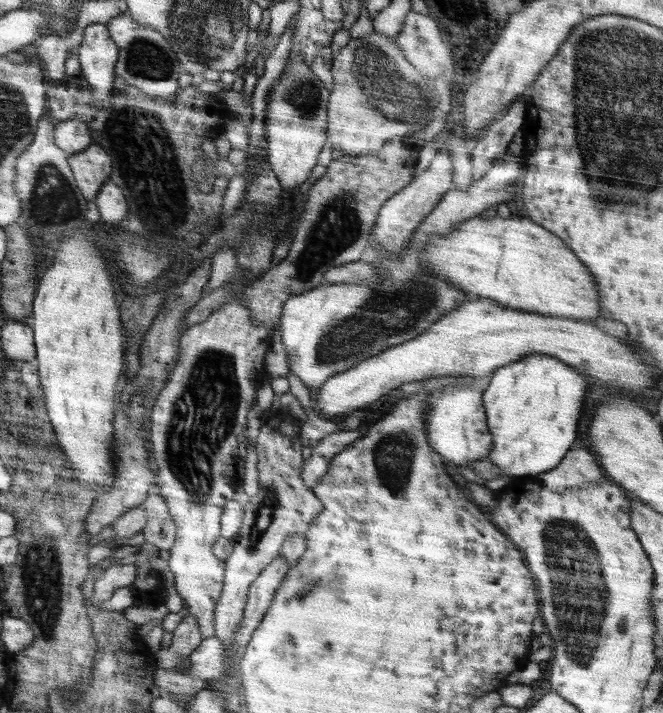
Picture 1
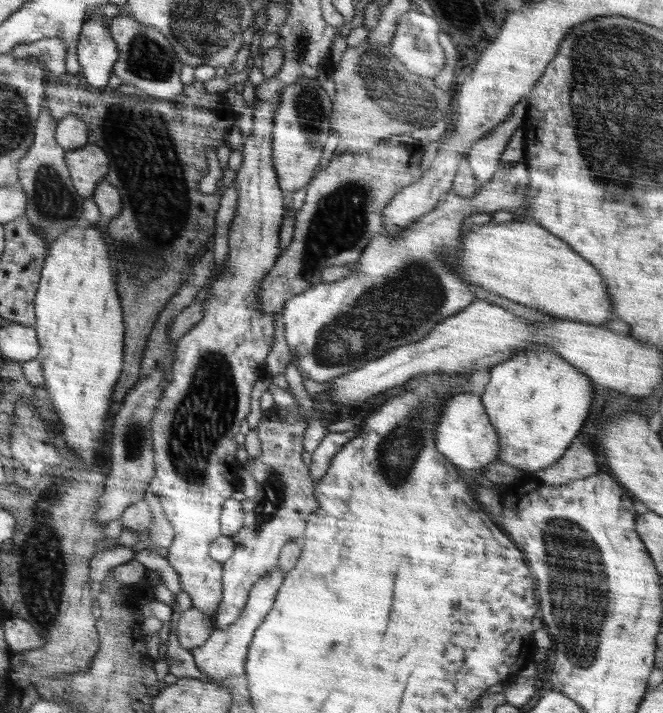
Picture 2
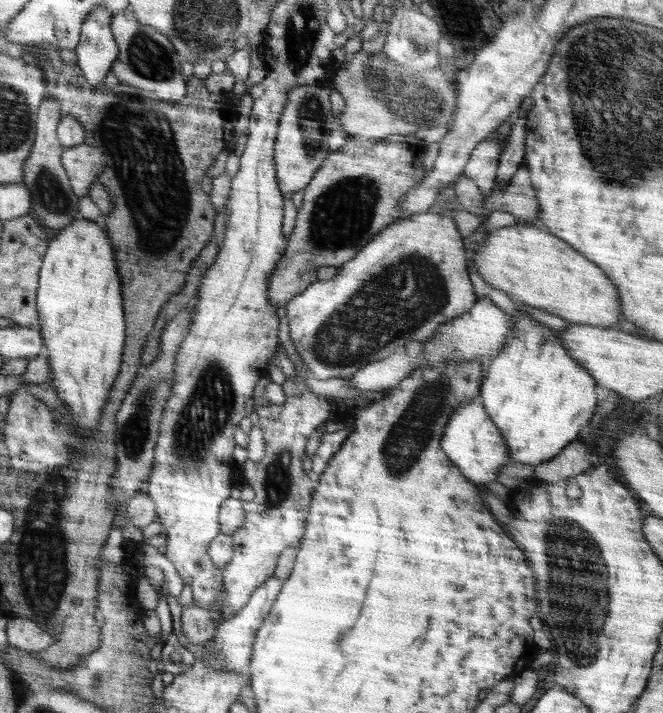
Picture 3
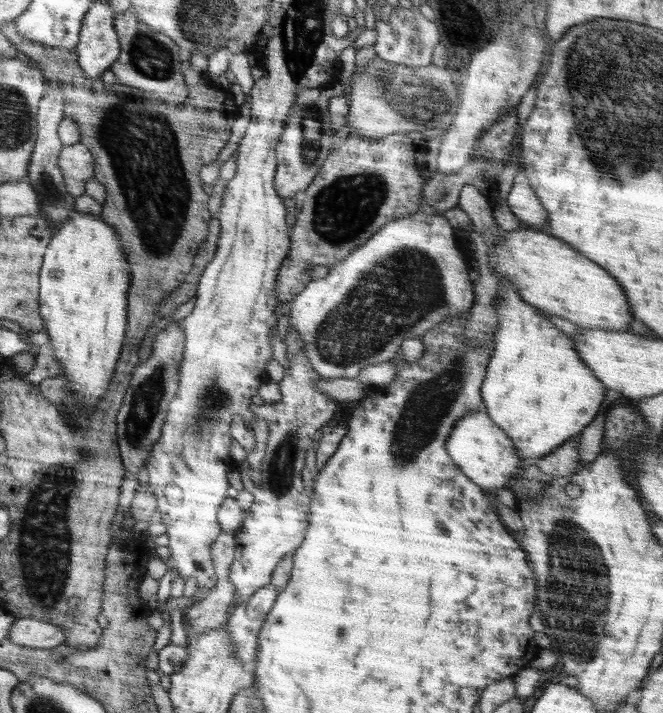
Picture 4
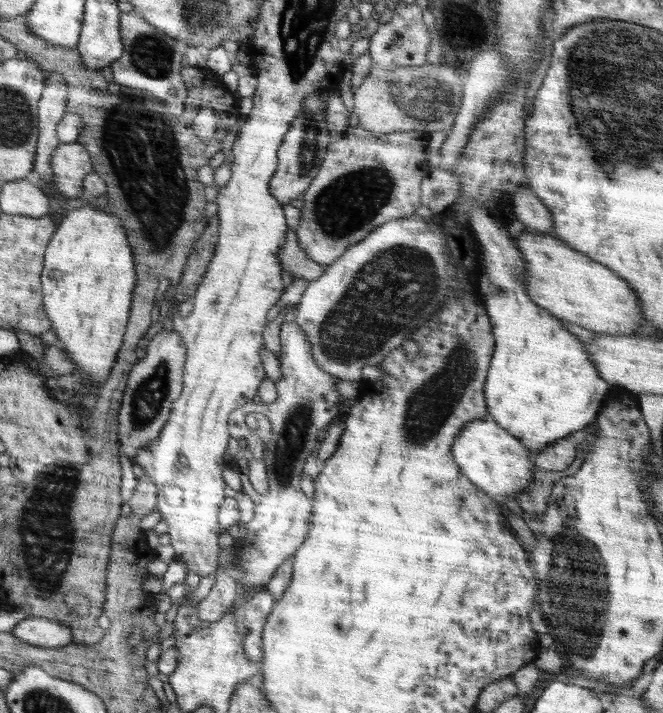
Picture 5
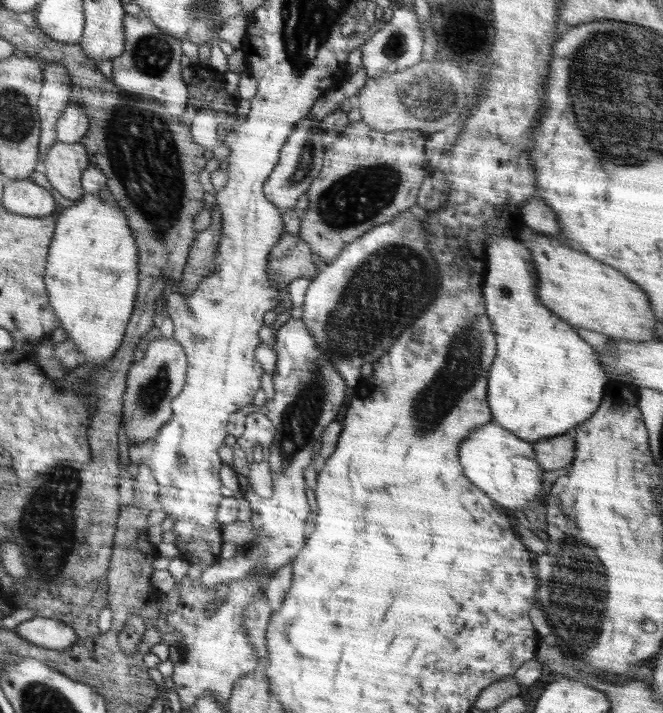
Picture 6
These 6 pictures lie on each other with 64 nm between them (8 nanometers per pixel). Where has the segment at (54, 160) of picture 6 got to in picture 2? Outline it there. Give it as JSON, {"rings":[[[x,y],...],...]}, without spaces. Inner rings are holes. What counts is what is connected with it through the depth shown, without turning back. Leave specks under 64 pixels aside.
{"rings":[[[96,144],[65,151],[65,163],[77,193],[92,198],[96,185],[108,172],[108,155]]]}

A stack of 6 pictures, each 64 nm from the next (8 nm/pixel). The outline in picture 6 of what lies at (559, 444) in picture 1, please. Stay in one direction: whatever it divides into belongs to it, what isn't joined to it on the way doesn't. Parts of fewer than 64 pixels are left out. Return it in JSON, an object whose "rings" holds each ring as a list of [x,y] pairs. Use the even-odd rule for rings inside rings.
{"rings":[[[492,232],[492,238],[490,238],[490,244],[488,244],[487,254],[488,264],[485,265],[483,295],[485,298],[487,315],[491,320],[498,346],[487,380],[487,401],[493,420],[500,424],[502,428],[509,430],[512,434],[519,436],[530,444],[534,444],[542,439],[564,434],[566,431],[572,431],[577,424],[588,420],[588,417],[592,416],[593,412],[596,412],[604,394],[603,390],[605,384],[610,378],[608,378],[607,372],[602,366],[595,348],[592,348],[588,342],[582,340],[582,337],[578,333],[578,329],[575,329],[575,327],[569,325],[566,321],[563,321],[555,312],[552,312],[547,306],[544,306],[541,303],[537,290],[532,288],[532,280],[535,279],[533,276],[535,266],[533,265],[533,258],[530,256],[531,250],[526,248],[526,244],[523,243],[523,241],[518,240],[513,234],[505,234],[505,232],[503,232],[503,234],[500,234],[499,232],[496,234],[496,232]]]}

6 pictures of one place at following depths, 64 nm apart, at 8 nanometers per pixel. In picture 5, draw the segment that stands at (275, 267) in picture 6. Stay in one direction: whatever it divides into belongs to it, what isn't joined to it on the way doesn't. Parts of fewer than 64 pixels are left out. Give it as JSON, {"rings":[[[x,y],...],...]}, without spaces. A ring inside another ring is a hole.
{"rings":[[[289,229],[286,233],[286,240],[277,252],[277,257],[283,270],[283,277],[289,274],[295,274],[300,280],[310,282],[320,278],[325,271],[326,265],[314,262],[298,244],[296,233]]]}

